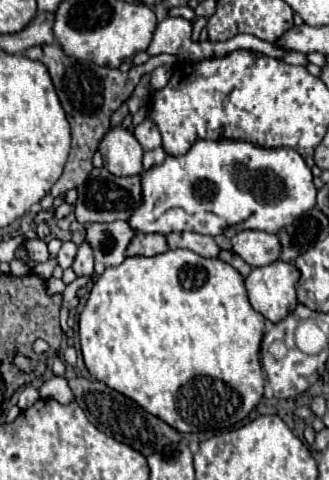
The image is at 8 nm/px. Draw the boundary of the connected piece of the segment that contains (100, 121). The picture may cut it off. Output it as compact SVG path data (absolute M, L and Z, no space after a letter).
M41 44L41 46L27 48L25 56L31 58L31 60L41 60L47 66L47 70L51 74L51 80L55 84L57 96L61 100L61 106L63 106L63 110L67 114L67 120L71 124L71 136L73 136L71 154L69 154L69 160L65 164L65 170L63 170L61 178L51 188L53 196L59 196L59 194L75 188L73 176L81 170L81 164L89 164L89 170L93 168L91 166L91 158L93 158L93 152L95 152L99 140L109 130L111 114L131 96L131 92L137 86L139 78L143 74L147 74L147 72L153 72L157 66L165 66L165 64L171 66L171 64L175 64L175 56L161 54L161 56L149 58L145 64L133 66L129 72L121 72L119 68L105 68L105 66L101 68L101 66L97 66L93 62L77 60L73 56L67 56L61 50L59 44Z

